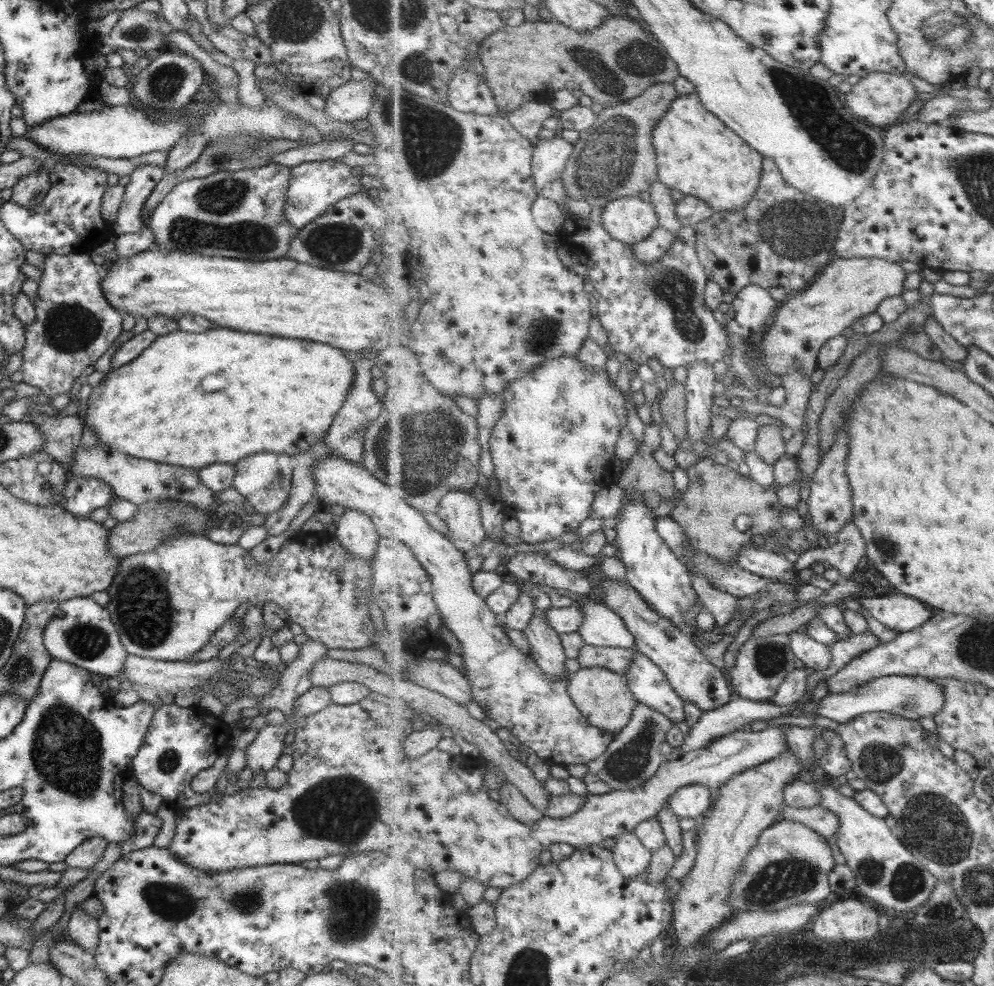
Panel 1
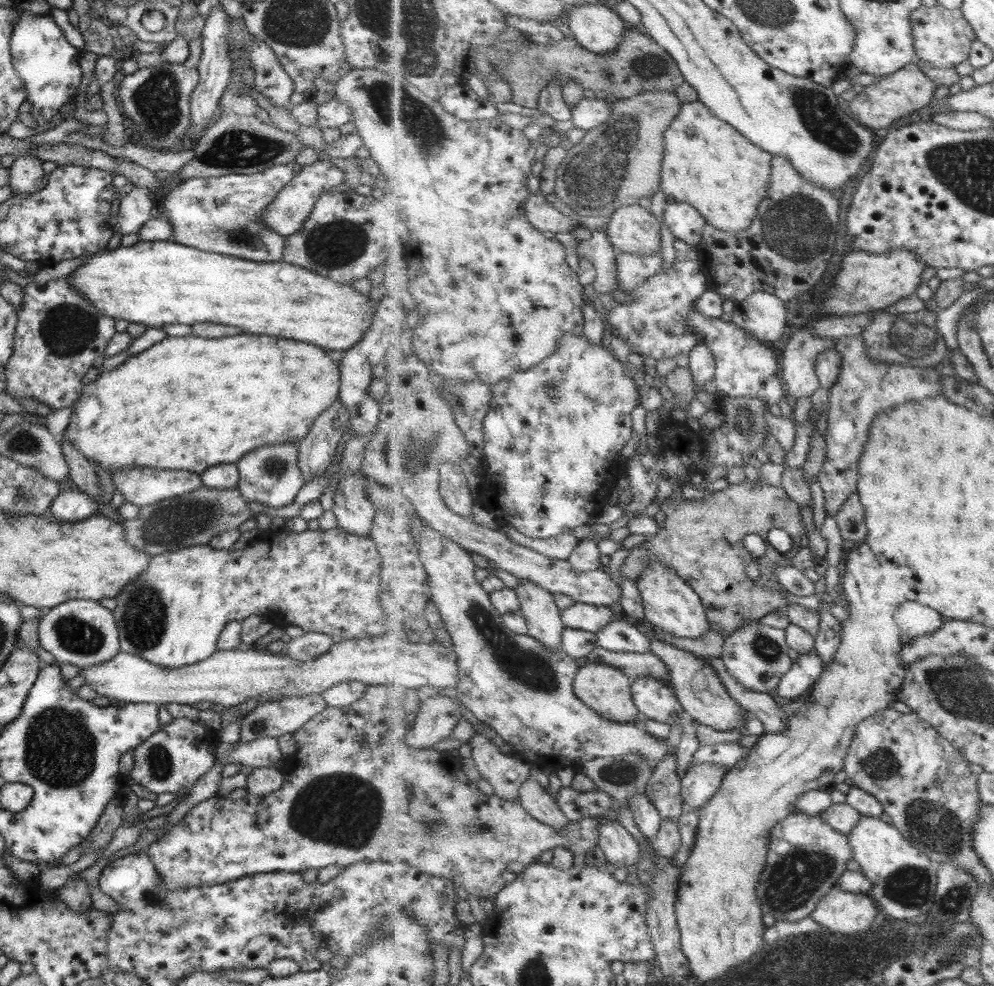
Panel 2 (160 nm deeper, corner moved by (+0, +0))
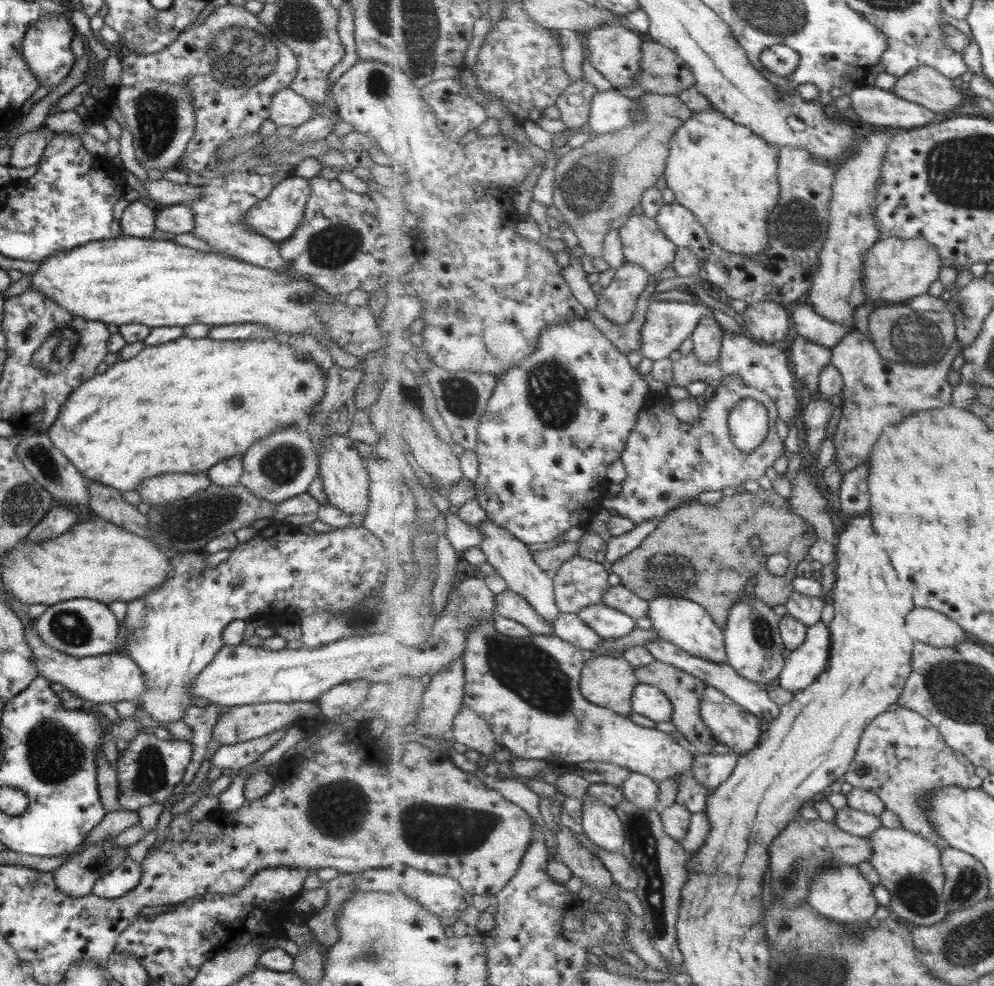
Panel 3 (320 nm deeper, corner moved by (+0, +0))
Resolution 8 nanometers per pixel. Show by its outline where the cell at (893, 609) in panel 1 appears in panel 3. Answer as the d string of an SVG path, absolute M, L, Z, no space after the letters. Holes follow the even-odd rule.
M915 606L906 618L908 633L914 641L935 647L955 647L970 640L969 634L942 612Z

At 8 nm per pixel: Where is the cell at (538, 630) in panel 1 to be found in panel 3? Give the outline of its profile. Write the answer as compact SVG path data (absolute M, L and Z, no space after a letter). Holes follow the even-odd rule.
M489 518L477 525L484 536L487 536L479 546L486 555L487 562L495 568L495 572L506 580L509 590L525 597L547 622L553 624L561 614L560 607L556 603L554 575L537 565L537 562L533 560L531 551L529 551L528 544L518 539L512 532L494 523Z

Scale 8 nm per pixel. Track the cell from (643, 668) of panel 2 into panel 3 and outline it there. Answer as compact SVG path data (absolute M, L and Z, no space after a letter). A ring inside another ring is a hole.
M656 660L649 666L638 666L635 671L639 682L660 687L671 699L674 704L671 722L675 724L678 732L698 750L696 754L709 754L713 750L713 746L719 742L714 737L712 730L705 724L700 711L701 701L708 684L704 680L689 674L688 671L681 670L681 667L673 666L661 660Z

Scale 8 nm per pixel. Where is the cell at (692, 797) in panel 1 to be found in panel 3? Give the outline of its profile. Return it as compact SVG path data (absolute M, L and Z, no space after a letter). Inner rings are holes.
M735 751L720 754L695 754L693 772L695 778L705 785L709 792L714 791L732 776L740 754Z

